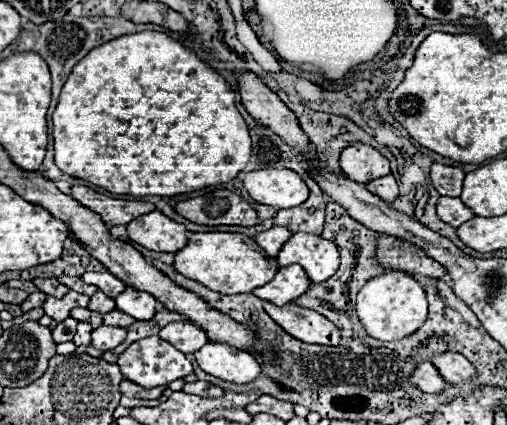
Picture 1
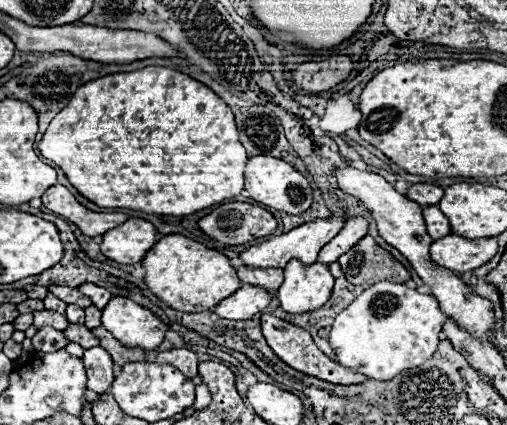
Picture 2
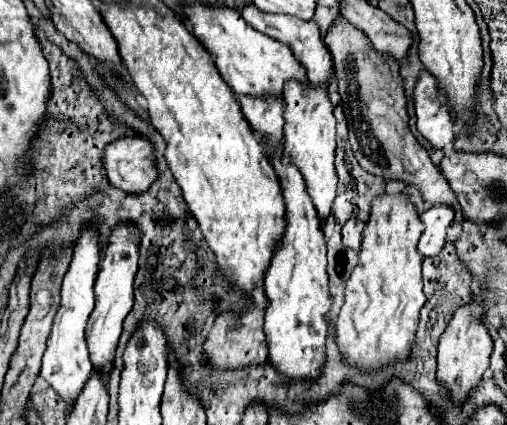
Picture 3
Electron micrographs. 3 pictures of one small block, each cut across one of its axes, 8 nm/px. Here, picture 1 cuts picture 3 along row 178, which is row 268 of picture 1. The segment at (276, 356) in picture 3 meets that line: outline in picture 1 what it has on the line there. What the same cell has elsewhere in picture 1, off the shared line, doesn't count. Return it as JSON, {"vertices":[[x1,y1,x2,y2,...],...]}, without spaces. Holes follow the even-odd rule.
{"vertices":[[290,264,290,266,282,266,276,272,274,280,256,288,252,294,258,296,260,300,272,302,276,306,284,306,294,302,298,296,302,296,308,290,308,286,310,280,304,268,300,268,298,264]]}

